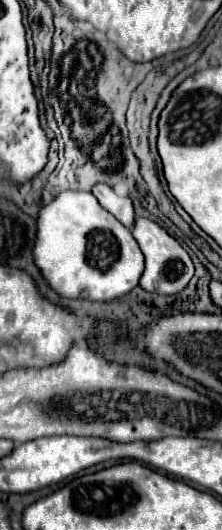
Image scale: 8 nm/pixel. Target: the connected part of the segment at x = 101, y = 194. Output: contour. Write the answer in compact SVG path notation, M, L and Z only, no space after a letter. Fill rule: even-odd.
M96 184L92 188L92 194L98 198L100 206L104 210L108 210L118 222L122 222L128 230L134 228L134 208L132 208L132 200L130 198L116 196L114 190L108 184Z

